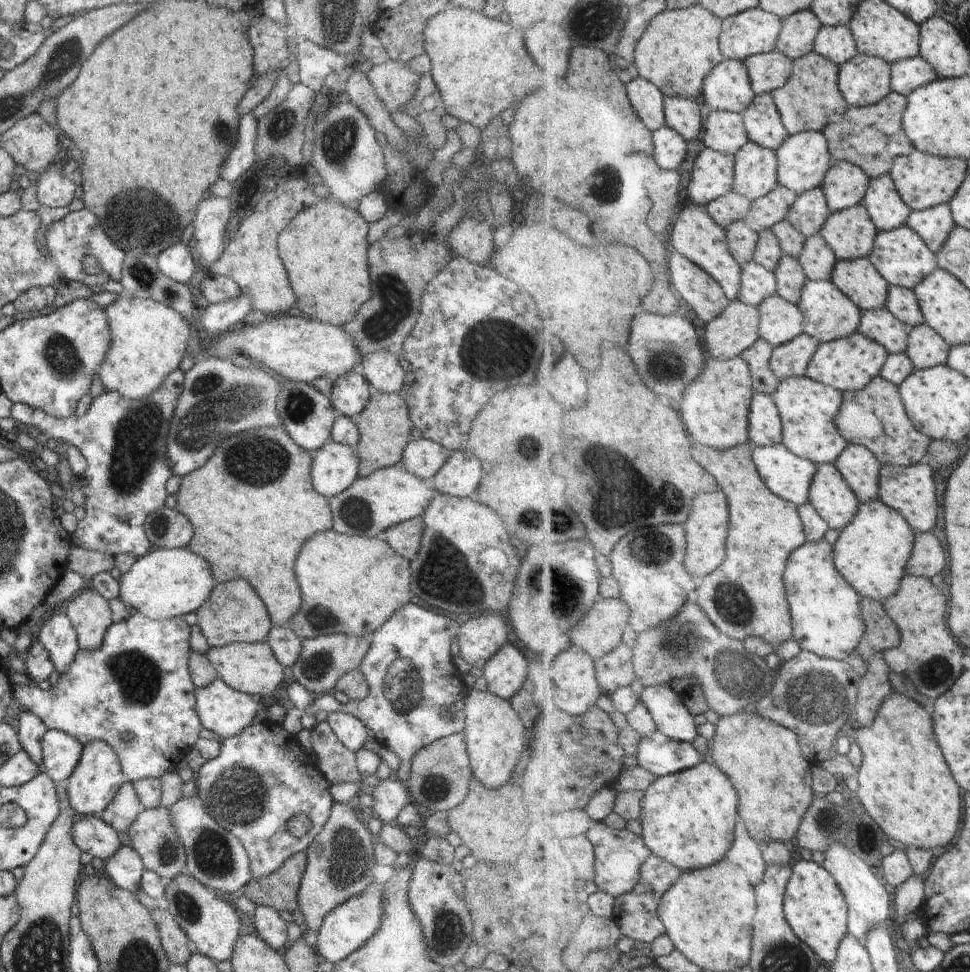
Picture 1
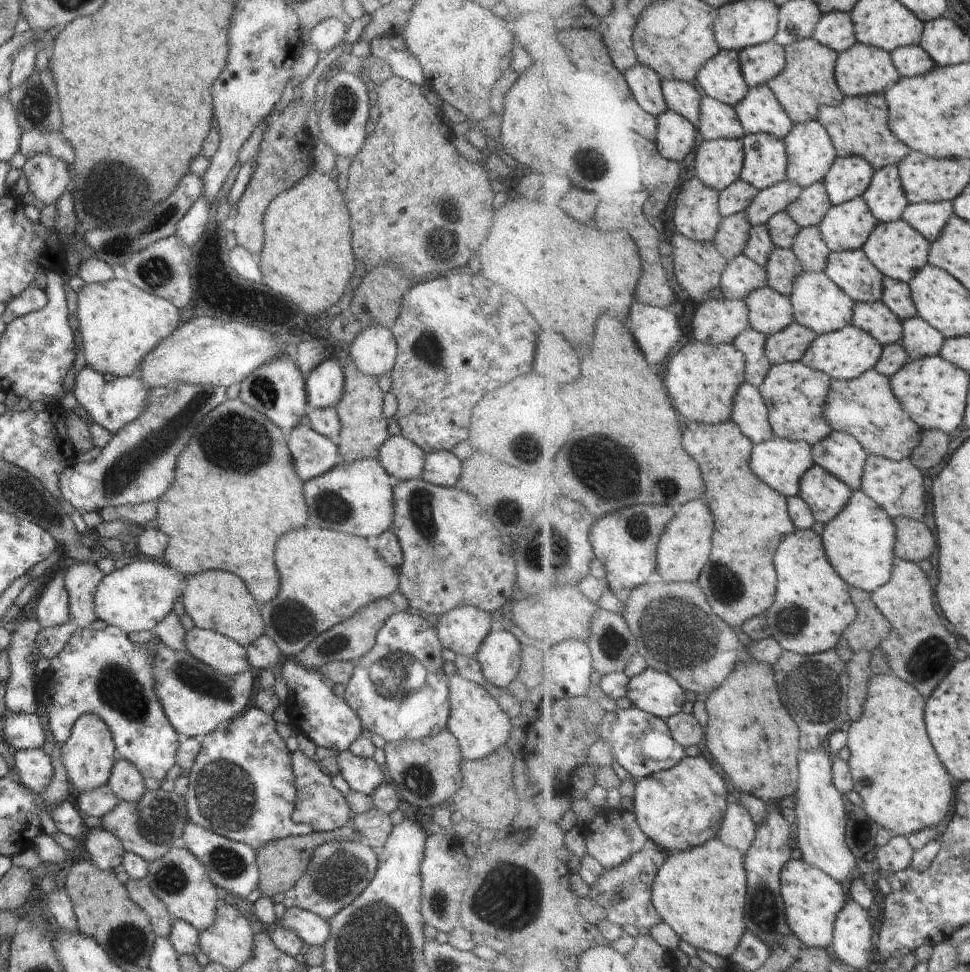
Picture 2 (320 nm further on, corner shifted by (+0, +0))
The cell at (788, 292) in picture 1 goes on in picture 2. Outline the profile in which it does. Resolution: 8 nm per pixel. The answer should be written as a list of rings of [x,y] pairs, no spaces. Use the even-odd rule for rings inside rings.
[[[776,247],[767,264],[769,285],[791,297],[800,275],[806,271],[794,249]]]

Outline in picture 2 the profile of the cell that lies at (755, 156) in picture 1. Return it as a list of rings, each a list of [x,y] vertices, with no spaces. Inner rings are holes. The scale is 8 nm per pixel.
[[[773,134],[746,135],[747,162],[741,176],[761,191],[788,180],[787,141]]]

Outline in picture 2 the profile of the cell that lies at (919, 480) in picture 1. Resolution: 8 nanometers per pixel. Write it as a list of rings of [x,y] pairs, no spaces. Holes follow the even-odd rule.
[[[869,455],[862,489],[867,492],[895,520],[901,516],[924,520],[928,512],[926,473],[914,464],[912,457],[894,460],[878,455]]]

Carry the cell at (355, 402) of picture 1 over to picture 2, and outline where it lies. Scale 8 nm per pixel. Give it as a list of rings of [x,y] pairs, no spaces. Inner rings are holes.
[[[339,360],[324,361],[308,374],[306,398],[313,409],[336,407],[344,396],[344,368]]]

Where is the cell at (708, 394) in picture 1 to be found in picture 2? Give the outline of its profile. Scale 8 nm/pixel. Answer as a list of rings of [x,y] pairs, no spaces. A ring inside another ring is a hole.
[[[694,339],[670,362],[668,390],[686,418],[708,424],[726,423],[735,412],[735,400],[747,382],[747,356],[735,344],[713,345]]]

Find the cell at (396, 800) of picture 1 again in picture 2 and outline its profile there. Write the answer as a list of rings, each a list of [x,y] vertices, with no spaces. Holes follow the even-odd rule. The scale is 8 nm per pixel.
[[[344,751],[338,754],[336,760],[340,776],[348,782],[348,786],[354,792],[372,796],[376,788],[386,783],[381,766],[373,759],[360,758],[352,752]]]

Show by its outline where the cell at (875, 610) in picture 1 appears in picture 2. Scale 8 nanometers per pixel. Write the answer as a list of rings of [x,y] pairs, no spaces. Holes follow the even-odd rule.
[[[854,588],[852,596],[859,609],[859,618],[843,636],[855,653],[863,650],[874,652],[882,647],[883,640],[891,634],[892,621],[879,609],[872,592]]]

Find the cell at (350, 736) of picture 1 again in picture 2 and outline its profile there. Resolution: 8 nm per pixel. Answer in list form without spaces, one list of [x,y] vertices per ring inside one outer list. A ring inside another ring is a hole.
[[[287,658],[282,663],[281,676],[289,689],[286,706],[292,728],[298,728],[317,747],[330,748],[336,752],[349,751],[350,746],[361,736],[363,728],[358,716],[343,698],[334,694],[333,684],[318,671],[304,668],[294,658]]]

